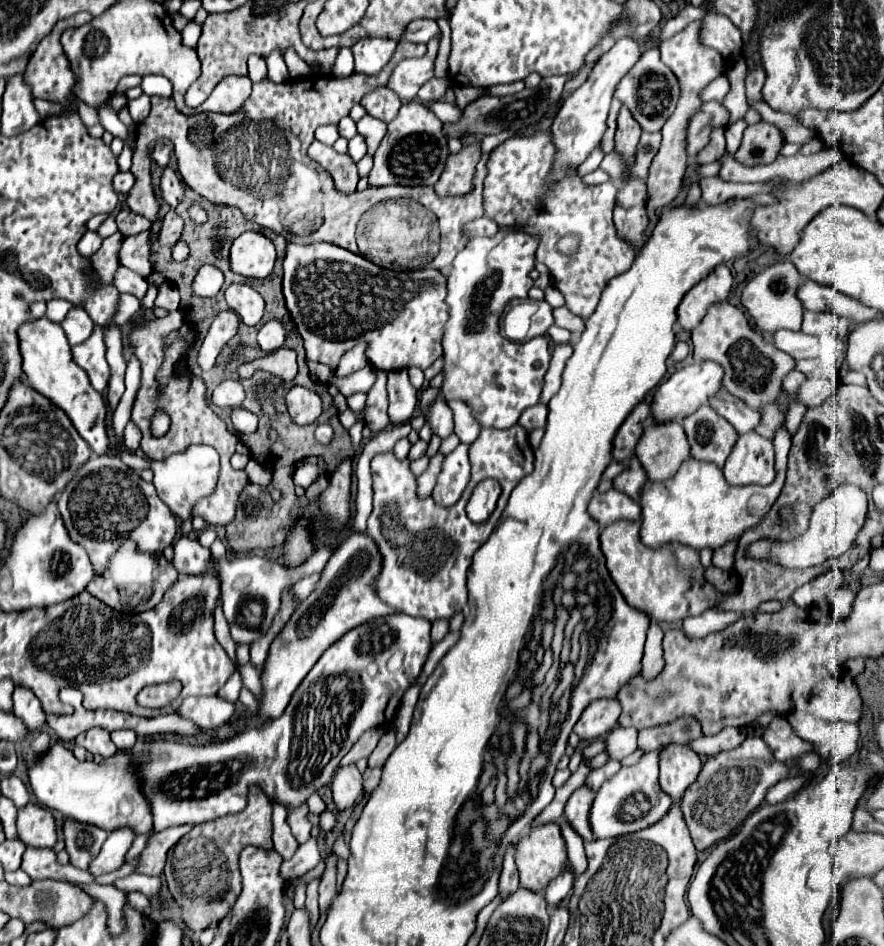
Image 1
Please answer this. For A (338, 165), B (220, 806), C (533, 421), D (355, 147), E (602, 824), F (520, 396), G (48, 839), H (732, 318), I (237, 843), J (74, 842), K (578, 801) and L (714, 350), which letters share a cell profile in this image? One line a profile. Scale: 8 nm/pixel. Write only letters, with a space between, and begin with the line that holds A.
A
B
C
D
E
F
G
H L
I
J
K

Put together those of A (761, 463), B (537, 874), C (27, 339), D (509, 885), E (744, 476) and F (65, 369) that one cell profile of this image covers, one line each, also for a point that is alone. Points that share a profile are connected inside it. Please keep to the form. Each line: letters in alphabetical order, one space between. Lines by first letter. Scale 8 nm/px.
A E
B
C F
D

